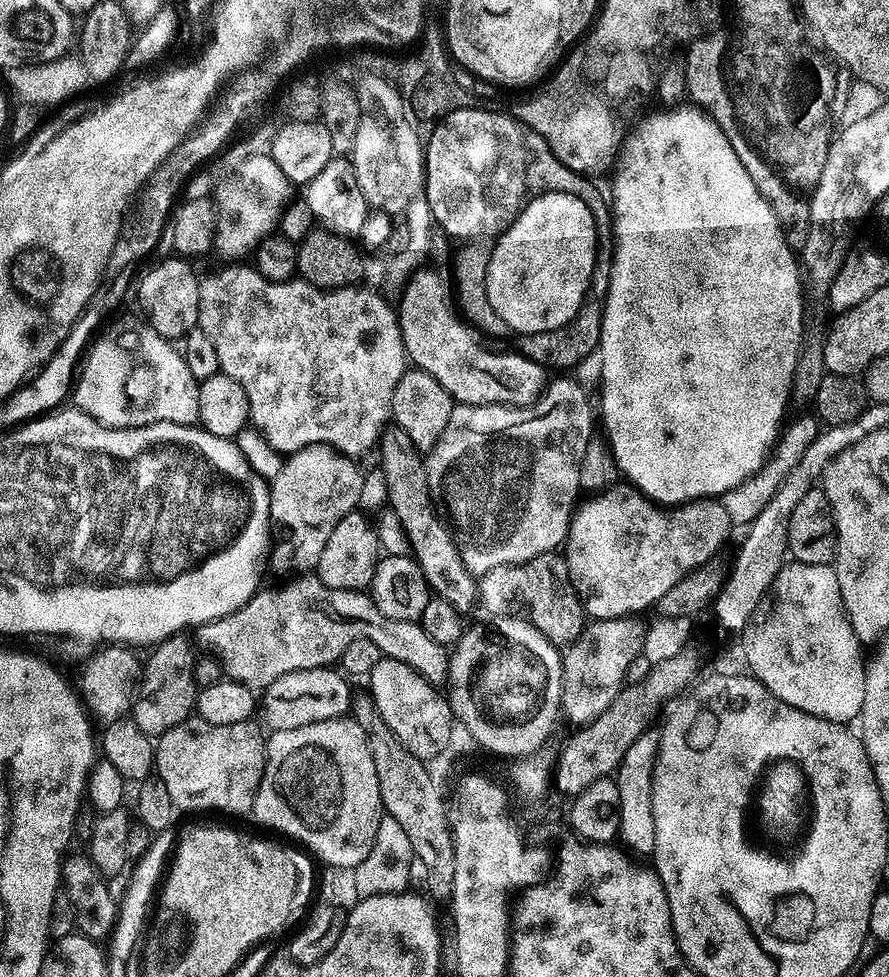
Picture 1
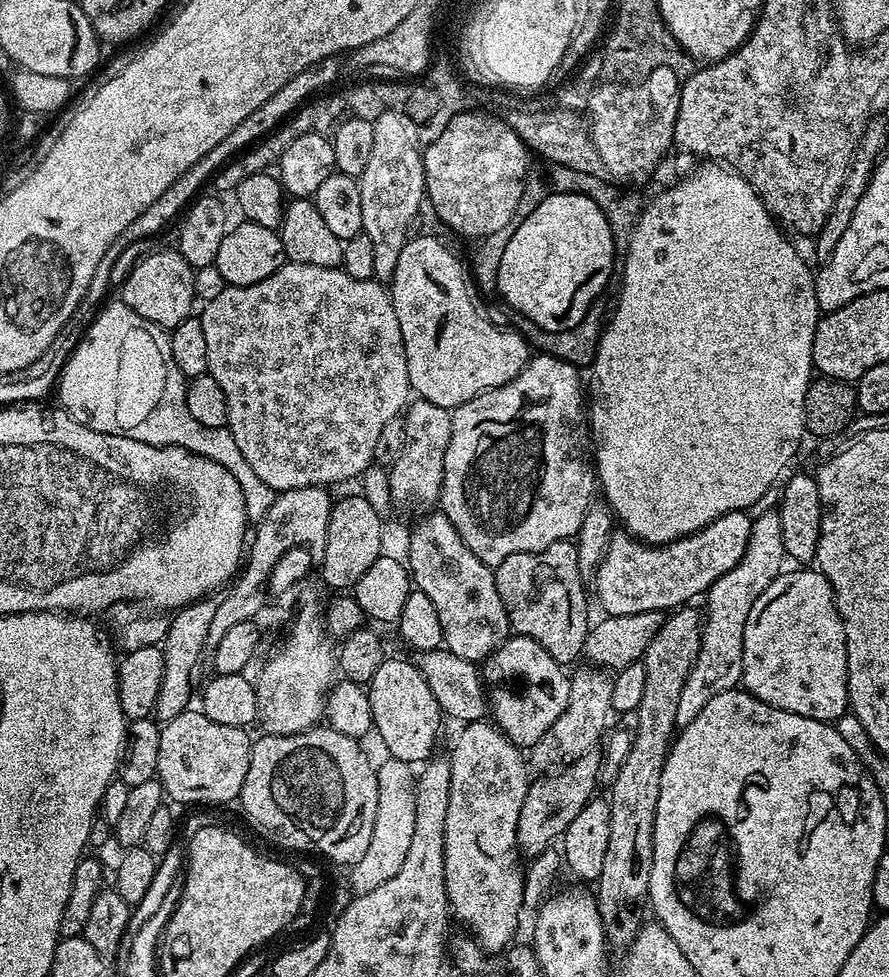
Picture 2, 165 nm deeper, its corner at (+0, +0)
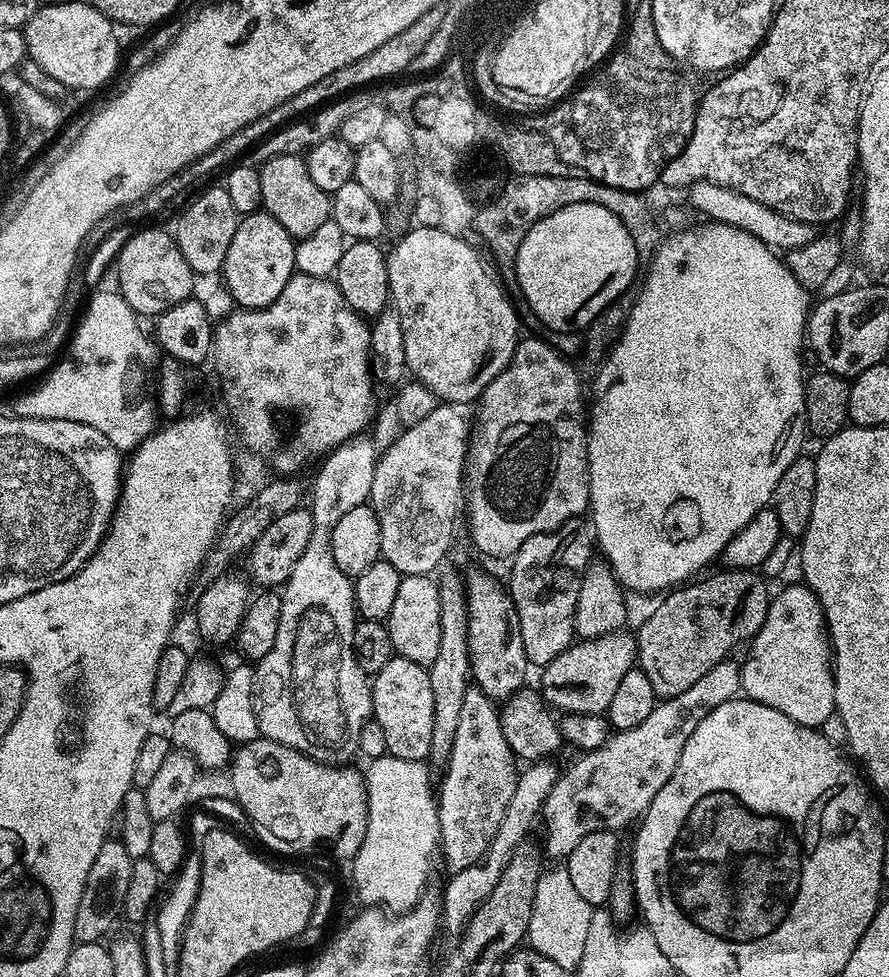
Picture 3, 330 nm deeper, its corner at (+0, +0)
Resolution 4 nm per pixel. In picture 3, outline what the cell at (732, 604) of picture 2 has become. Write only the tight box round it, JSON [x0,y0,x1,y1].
[542,658,741,858]

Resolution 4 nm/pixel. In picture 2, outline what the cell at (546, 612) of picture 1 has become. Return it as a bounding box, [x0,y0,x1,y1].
[495,540,590,666]

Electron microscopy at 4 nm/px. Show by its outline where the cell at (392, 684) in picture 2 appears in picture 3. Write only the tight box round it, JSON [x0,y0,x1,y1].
[372,655,434,760]

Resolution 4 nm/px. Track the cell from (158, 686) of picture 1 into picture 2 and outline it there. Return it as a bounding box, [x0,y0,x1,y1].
[154,598,217,722]

